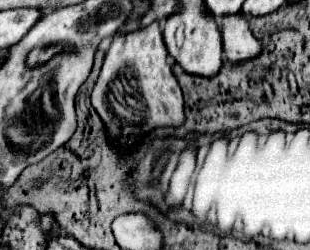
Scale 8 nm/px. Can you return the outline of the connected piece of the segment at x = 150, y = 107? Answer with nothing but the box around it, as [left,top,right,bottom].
[91,23,185,155]

